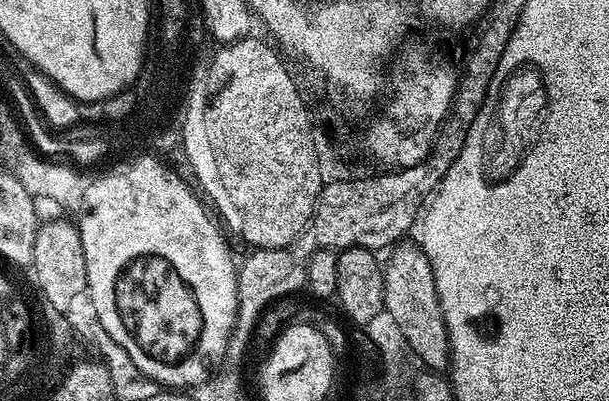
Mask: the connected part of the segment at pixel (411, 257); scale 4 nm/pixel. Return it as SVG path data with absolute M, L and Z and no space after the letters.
M404 240L397 243L389 251L391 254L388 260L385 259L383 309L390 312L397 321L415 359L434 369L431 371L442 372L449 367L449 342L443 310L440 308L439 293L435 288L435 277L427 254L419 245L409 242Z

